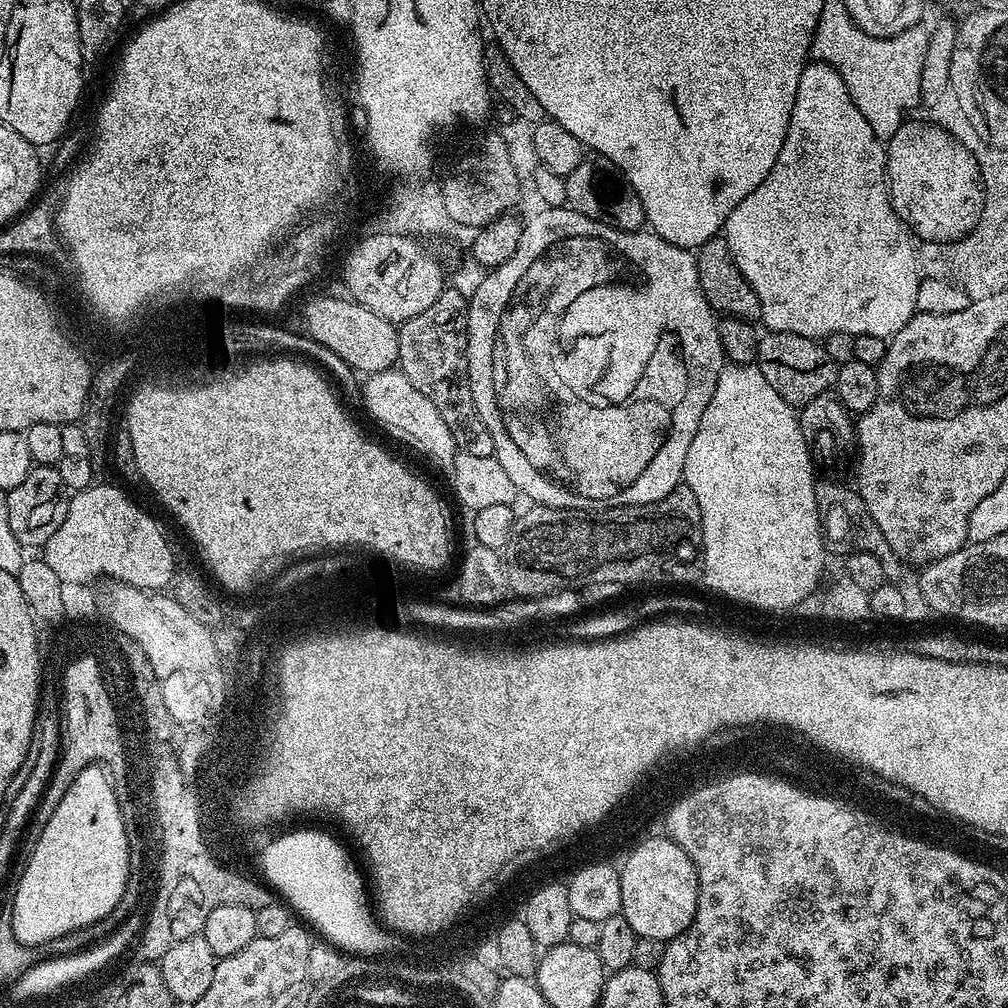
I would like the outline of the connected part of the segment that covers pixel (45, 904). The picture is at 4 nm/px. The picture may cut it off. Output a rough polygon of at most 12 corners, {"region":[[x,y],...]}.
{"region":[[103,767],[62,794],[16,884],[11,931],[56,942],[126,888]]}

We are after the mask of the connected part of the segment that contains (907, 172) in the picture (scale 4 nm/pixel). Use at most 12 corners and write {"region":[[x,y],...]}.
{"region":[[899,129],[892,205],[913,237],[951,244],[984,209],[980,161],[955,138]]}

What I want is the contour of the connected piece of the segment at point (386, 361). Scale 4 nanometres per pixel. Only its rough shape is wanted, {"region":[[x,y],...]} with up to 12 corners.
{"region":[[340,296],[304,308],[307,335],[356,374],[397,367],[397,325]]}

